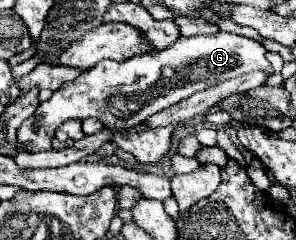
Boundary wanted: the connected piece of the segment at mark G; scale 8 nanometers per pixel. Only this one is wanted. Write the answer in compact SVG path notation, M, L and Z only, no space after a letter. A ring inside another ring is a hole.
M219 31L215 35L181 37L163 51L135 55L123 63L107 59L97 63L91 71L81 73L77 79L65 83L51 95L51 99L43 101L35 113L23 121L23 127L17 131L17 139L27 147L29 153L37 153L51 147L55 129L67 119L83 121L93 117L99 119L107 129L135 127L137 123L147 121L151 115L221 81L251 71L273 75L273 67L265 55L267 49L259 41Z

